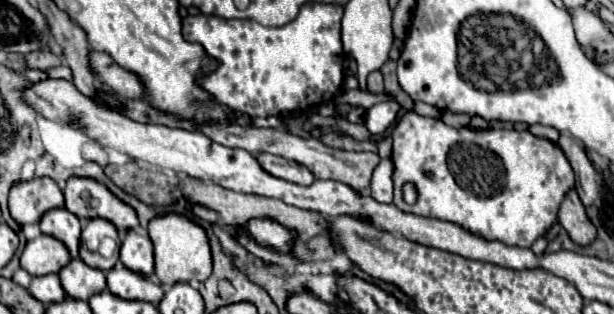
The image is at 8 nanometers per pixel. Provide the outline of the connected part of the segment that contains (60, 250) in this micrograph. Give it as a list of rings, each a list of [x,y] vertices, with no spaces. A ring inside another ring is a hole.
[[[40,234],[38,238],[26,244],[20,256],[20,266],[30,276],[44,276],[44,274],[60,272],[70,260],[72,258],[60,240]]]

